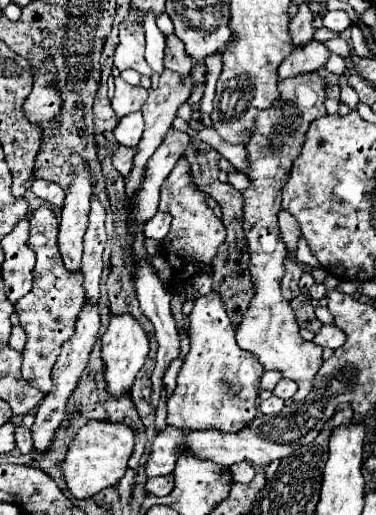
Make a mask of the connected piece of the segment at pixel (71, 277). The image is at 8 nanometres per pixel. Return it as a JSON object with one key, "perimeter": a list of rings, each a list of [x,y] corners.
{"perimeter":[[[40,206],[30,214],[30,248],[36,254],[34,268],[34,284],[32,290],[16,302],[16,312],[20,316],[20,326],[28,334],[26,348],[22,352],[22,378],[30,382],[30,386],[48,394],[52,388],[50,372],[60,354],[60,346],[72,336],[74,320],[84,302],[84,274],[82,270],[70,272],[62,264],[62,256],[58,252],[58,218],[50,206]]]}

